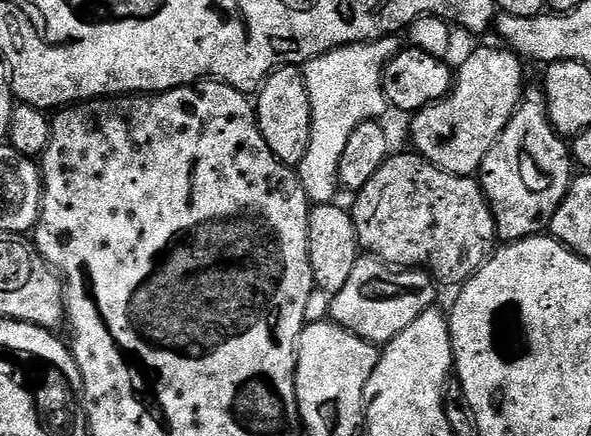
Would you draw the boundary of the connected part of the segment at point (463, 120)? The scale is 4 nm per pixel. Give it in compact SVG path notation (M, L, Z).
M506 46L499 48L479 48L471 52L453 76L451 91L443 100L429 104L420 112L414 113L411 120L411 140L415 143L414 151L423 159L435 164L441 171L454 176L474 177L478 173L485 154L501 138L501 130L509 126L513 114L523 102L525 83L523 84L524 61L512 49Z

